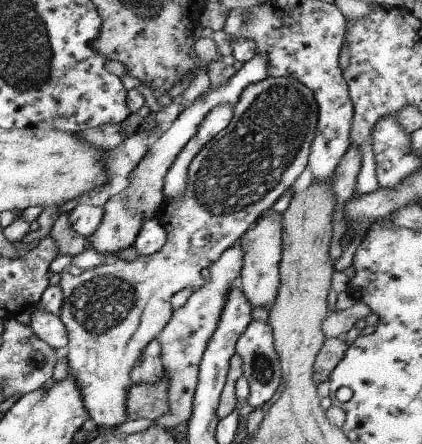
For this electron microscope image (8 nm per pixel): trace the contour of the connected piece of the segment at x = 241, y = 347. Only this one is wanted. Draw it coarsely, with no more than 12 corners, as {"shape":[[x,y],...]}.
{"shape":[[251,320],[235,342],[246,403],[267,403],[282,380],[267,322]]}

